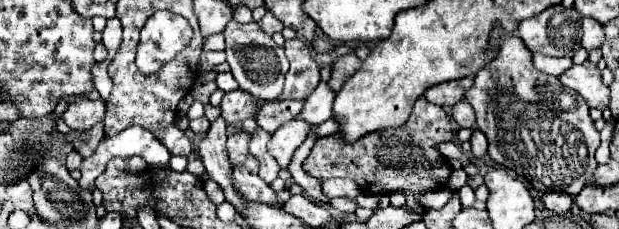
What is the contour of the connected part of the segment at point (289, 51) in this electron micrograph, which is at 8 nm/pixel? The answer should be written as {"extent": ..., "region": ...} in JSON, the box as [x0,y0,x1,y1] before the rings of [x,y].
{"extent":[280,40,320,100],"region":[[[288,40],[284,50],[290,60],[290,70],[280,100],[306,100],[320,82],[318,64],[314,62],[310,46],[304,40]]]}

